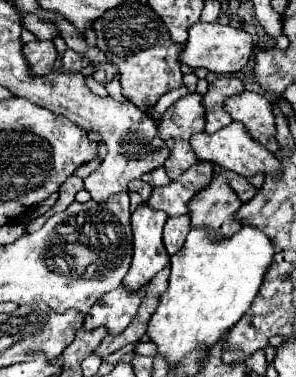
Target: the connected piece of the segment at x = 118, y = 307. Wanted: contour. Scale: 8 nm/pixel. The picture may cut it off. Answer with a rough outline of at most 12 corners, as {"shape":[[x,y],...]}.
{"shape":[[123,286],[95,302],[83,328],[105,326],[111,336],[131,324],[143,290]]}

